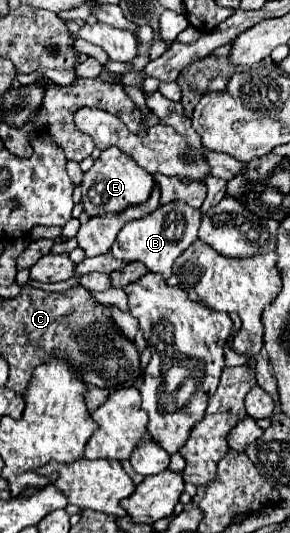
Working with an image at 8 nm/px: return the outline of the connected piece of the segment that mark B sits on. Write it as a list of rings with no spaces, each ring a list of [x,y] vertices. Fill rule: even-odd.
[[[171,201],[171,203],[161,205],[159,209],[155,209],[151,215],[127,223],[119,231],[111,251],[113,251],[115,259],[121,259],[125,263],[143,261],[149,267],[149,271],[161,273],[163,279],[169,279],[175,259],[189,245],[193,245],[197,241],[199,223],[201,223],[201,213],[197,209],[189,207],[185,201]]]

